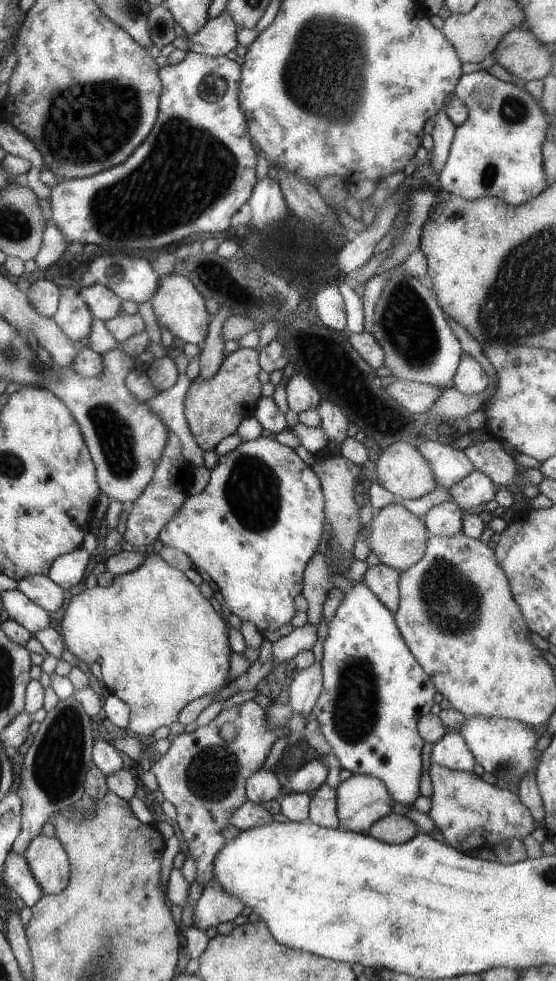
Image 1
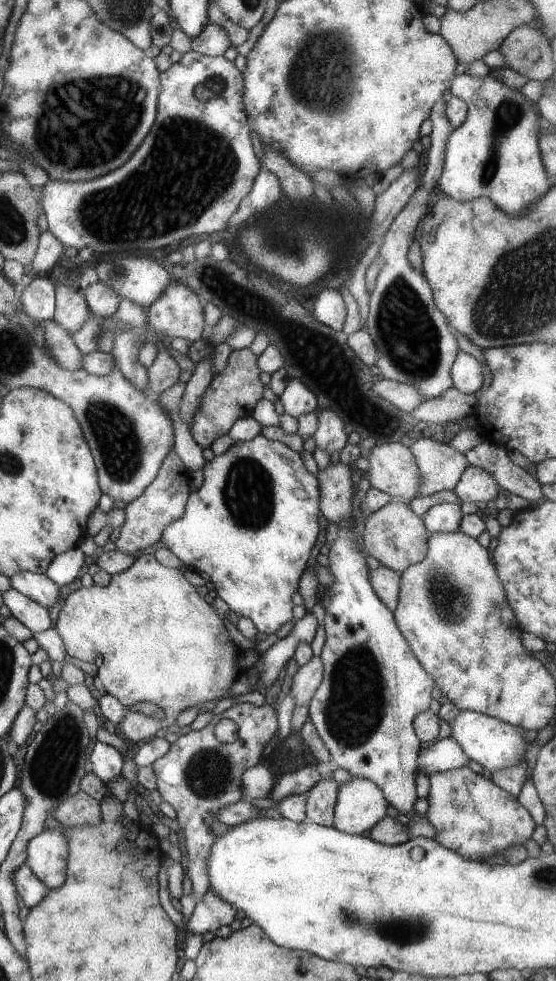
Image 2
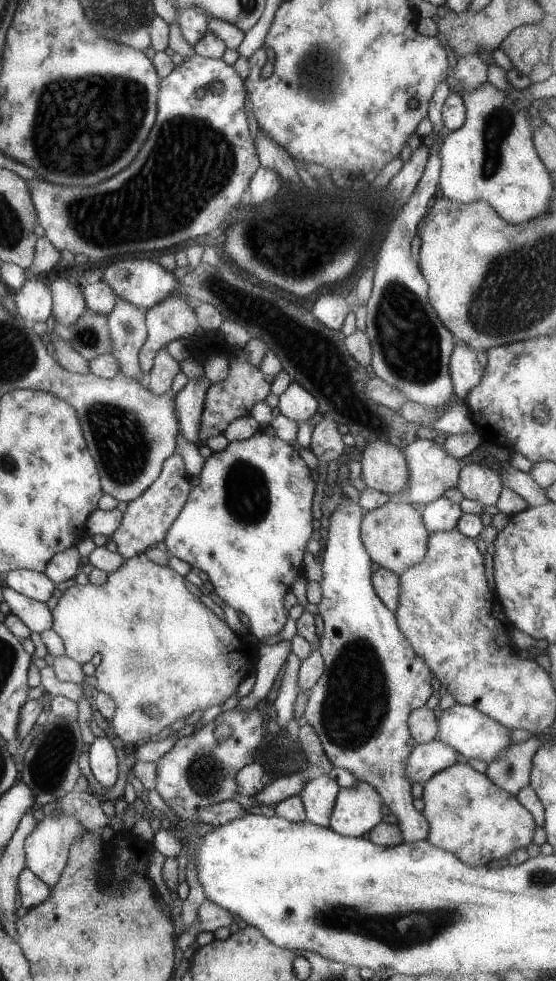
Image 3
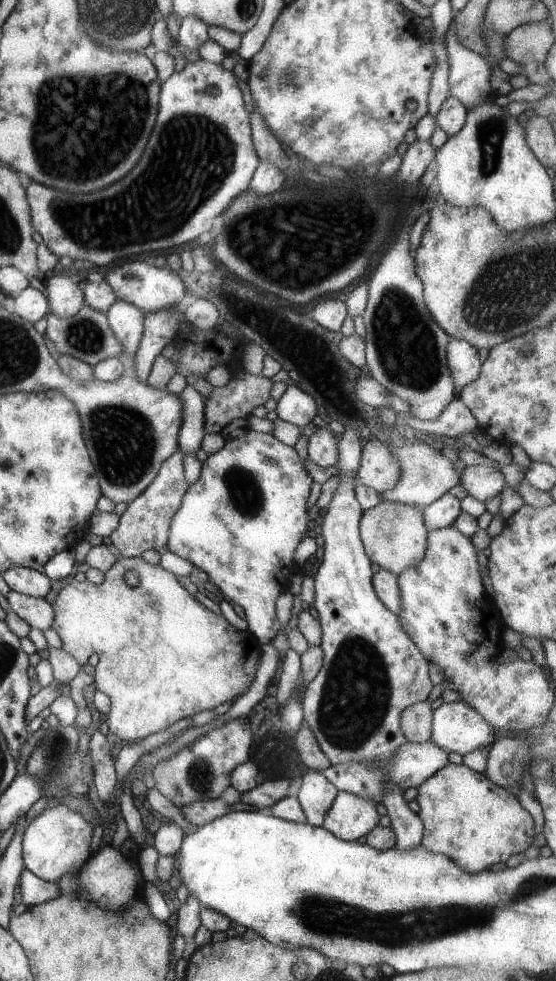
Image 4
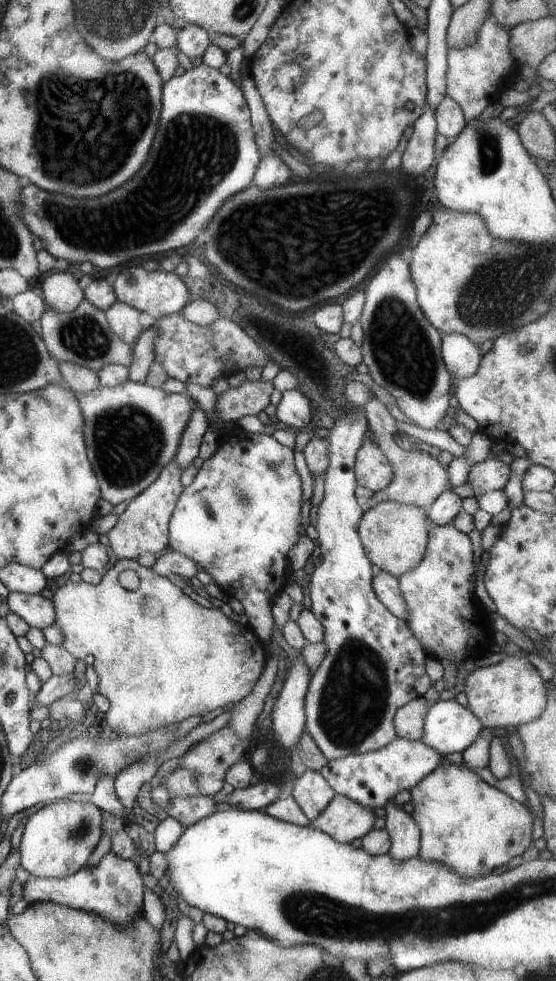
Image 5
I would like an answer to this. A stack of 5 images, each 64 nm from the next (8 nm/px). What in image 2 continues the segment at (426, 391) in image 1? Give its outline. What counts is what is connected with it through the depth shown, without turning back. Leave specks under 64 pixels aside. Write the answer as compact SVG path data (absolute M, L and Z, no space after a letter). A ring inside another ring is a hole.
M379 380L371 386L371 392L383 400L387 400L389 404L393 404L395 408L403 412L411 412L415 406L419 406L421 402L425 402L425 398L421 398L415 390L415 386L407 386L407 384L399 384L393 380Z

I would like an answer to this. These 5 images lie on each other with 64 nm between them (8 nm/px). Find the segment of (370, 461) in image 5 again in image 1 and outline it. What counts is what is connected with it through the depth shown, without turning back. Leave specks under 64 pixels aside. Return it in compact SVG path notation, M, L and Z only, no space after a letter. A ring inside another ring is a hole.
M396 442L383 448L374 465L374 482L396 498L418 499L437 488L427 462L409 443Z

